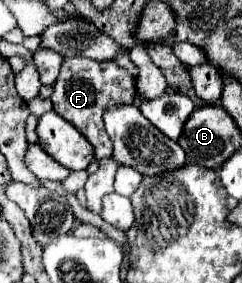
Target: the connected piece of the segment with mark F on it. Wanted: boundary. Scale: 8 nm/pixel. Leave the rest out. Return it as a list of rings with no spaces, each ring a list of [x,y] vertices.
[[[68,57],[64,59],[62,67],[60,67],[60,75],[54,83],[54,93],[50,97],[54,111],[64,117],[66,121],[70,121],[94,147],[96,151],[96,159],[100,157],[108,157],[108,153],[112,155],[112,143],[104,131],[104,123],[102,123],[102,113],[104,107],[112,101],[116,103],[132,103],[136,91],[136,79],[130,71],[126,71],[124,67],[120,67],[114,61],[92,61],[86,57]]]

